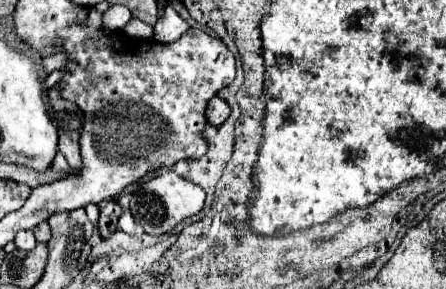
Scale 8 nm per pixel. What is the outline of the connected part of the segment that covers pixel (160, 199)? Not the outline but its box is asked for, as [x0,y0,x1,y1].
[130,171,206,235]

